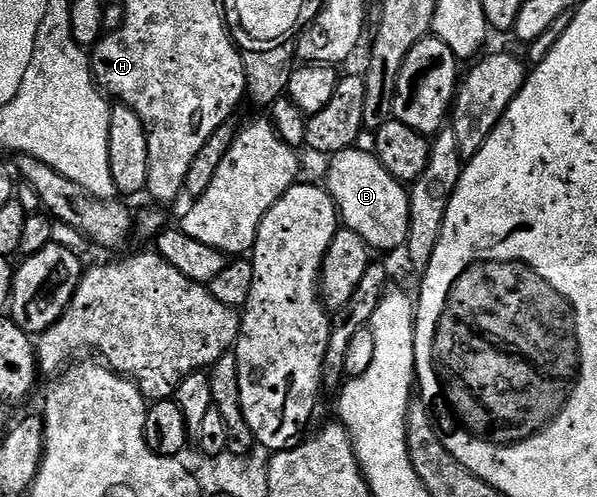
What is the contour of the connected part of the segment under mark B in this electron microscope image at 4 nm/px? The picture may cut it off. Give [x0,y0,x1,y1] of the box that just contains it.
[327,147,411,252]

